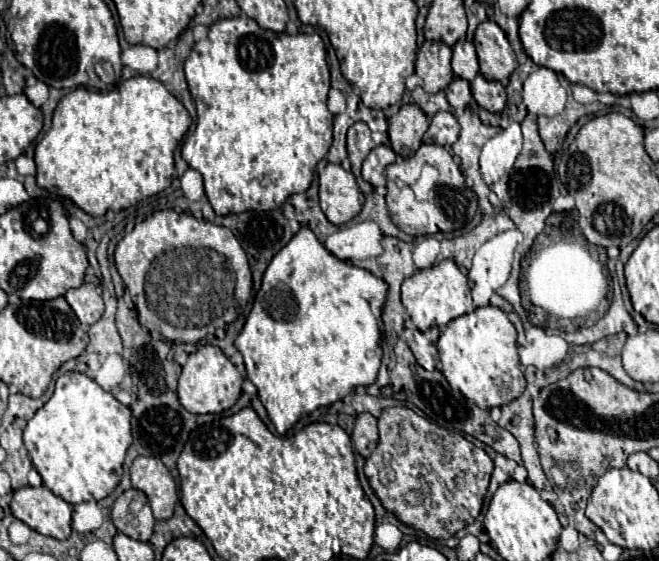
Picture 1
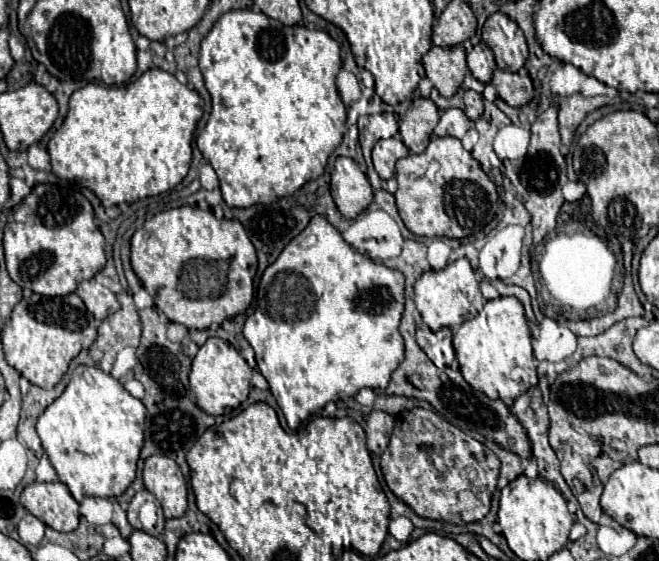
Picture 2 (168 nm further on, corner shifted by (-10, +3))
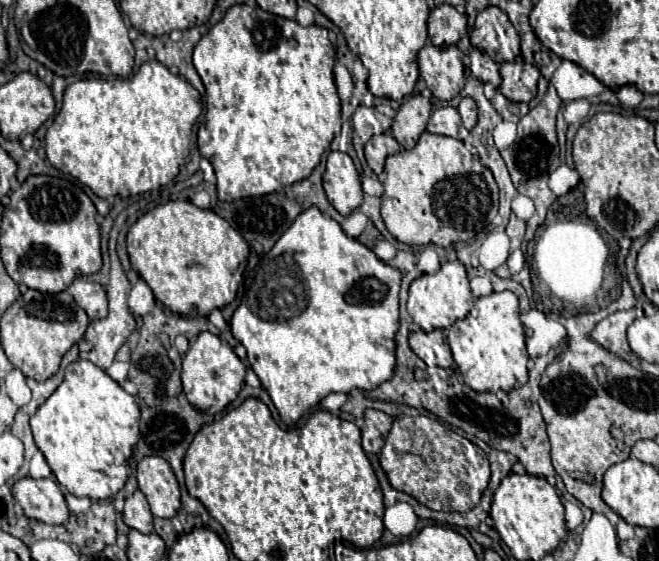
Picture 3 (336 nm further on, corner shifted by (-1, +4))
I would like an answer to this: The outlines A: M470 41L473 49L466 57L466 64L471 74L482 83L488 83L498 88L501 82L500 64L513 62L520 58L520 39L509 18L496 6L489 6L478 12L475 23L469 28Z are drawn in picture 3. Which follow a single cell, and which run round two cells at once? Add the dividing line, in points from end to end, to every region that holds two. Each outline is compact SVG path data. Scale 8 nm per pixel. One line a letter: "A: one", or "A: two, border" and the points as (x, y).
A: two, border (473, 47), (484, 51), (499, 64)

